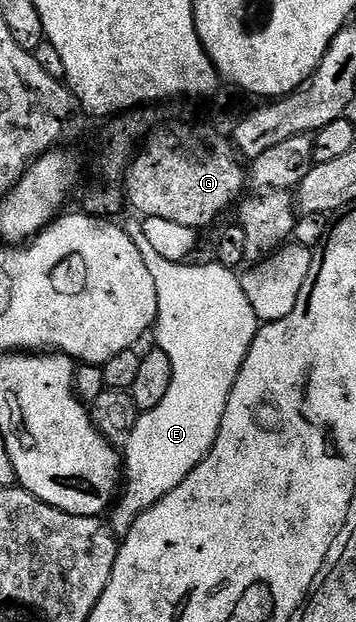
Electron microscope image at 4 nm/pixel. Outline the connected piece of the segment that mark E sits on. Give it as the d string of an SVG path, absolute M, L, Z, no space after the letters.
M144 242L138 243L137 249L139 254L143 254L143 262L147 262L147 270L151 270L151 278L155 278L155 290L157 291L157 322L155 325L157 340L155 340L155 344L163 354L167 354L171 358L173 377L171 378L171 390L167 390L167 398L163 398L163 402L159 402L159 406L155 406L155 410L142 412L138 415L135 430L128 442L123 445L123 491L111 512L111 517L113 516L111 527L117 534L128 532L129 527L135 522L135 518L139 518L139 514L143 514L151 506L155 506L155 502L159 502L159 498L171 494L171 490L175 490L175 486L179 486L179 482L183 482L183 478L187 478L187 474L191 474L191 470L195 470L195 466L199 466L199 462L203 462L203 458L211 451L215 438L219 434L219 426L223 422L223 414L227 410L227 402L231 398L231 390L235 386L239 370L247 358L249 347L257 336L259 327L255 310L251 310L250 293L245 293L245 288L241 285L241 280L237 277L238 273L234 269L225 268L216 262L210 262L210 264L193 264L194 262L172 264L167 262L167 258L163 258L155 250L151 250L151 246L147 246Z

